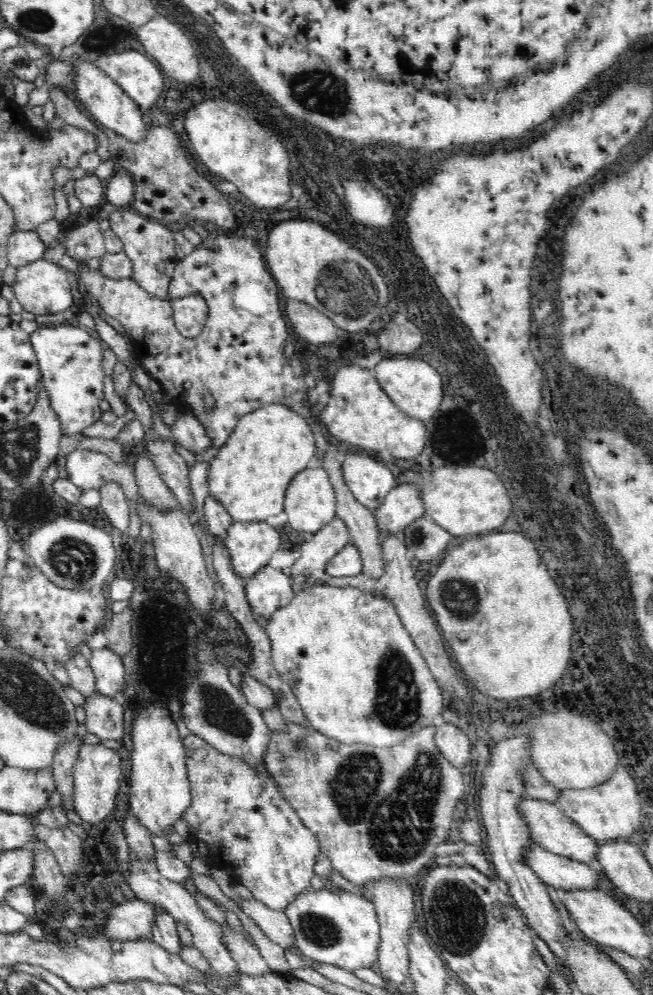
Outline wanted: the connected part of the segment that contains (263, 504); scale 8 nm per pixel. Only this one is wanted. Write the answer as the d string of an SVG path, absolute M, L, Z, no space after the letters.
M282 403L259 406L243 414L228 442L211 461L209 492L224 502L234 519L265 520L285 508L286 489L292 479L313 464L314 434L306 418Z

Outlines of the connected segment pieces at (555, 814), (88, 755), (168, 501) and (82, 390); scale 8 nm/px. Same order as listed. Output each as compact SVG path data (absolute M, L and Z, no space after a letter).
M527 797L522 802L522 810L525 811L526 819L530 823L530 830L532 831L534 842L540 844L548 852L573 858L578 862L586 862L586 864L592 862L592 859L597 858L598 852L600 852L601 842L586 834L584 829L576 821L568 817L555 804Z
M80 742L73 766L74 799L78 806L78 814L91 824L104 822L116 808L118 790L122 786L122 758L117 750L106 748L104 744L88 744Z
M146 448L143 455L134 457L133 471L137 492L140 496L160 506L169 507L179 504L172 492L166 488L166 484L156 468L154 459L150 457L148 448Z
M68 322L39 326L29 334L29 341L63 434L76 434L99 420L102 414L99 403L105 398L102 383L105 375L102 366L103 343L93 338L85 326L71 326Z

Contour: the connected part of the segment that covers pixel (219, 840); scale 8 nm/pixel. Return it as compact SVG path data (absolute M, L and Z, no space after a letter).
M188 734L184 745L192 791L192 804L186 810L185 820L196 826L194 838L207 844L208 858L213 866L225 869L232 879L250 889L255 900L283 911L300 892L310 887L309 881L314 876L312 867L320 852L316 839L301 825L295 810L282 798L274 779L256 778L244 762L219 752L196 734Z

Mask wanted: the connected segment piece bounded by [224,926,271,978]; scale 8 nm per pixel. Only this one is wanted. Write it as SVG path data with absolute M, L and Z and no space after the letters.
M224 926L224 933L226 933L226 943L232 950L232 954L240 967L240 972L254 978L266 976L271 972L267 962L259 953L259 949L246 944L244 935L234 931L229 926Z

